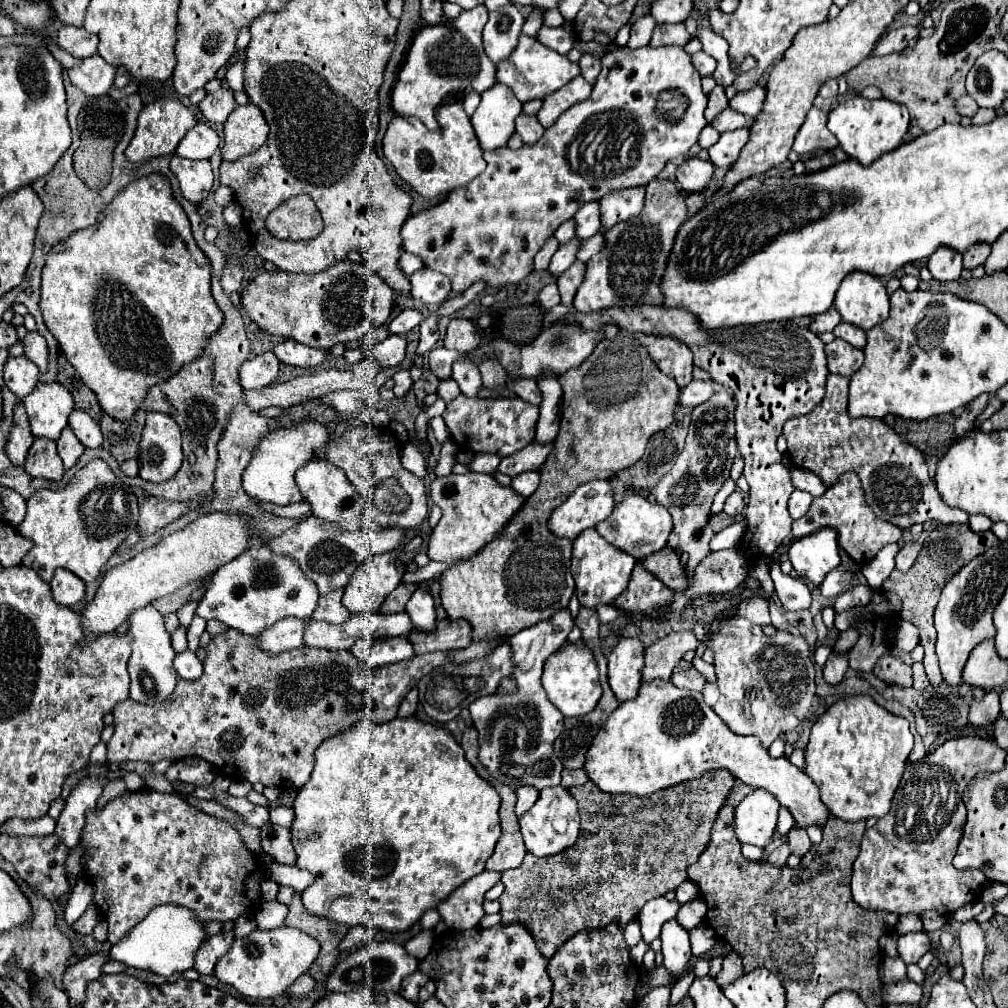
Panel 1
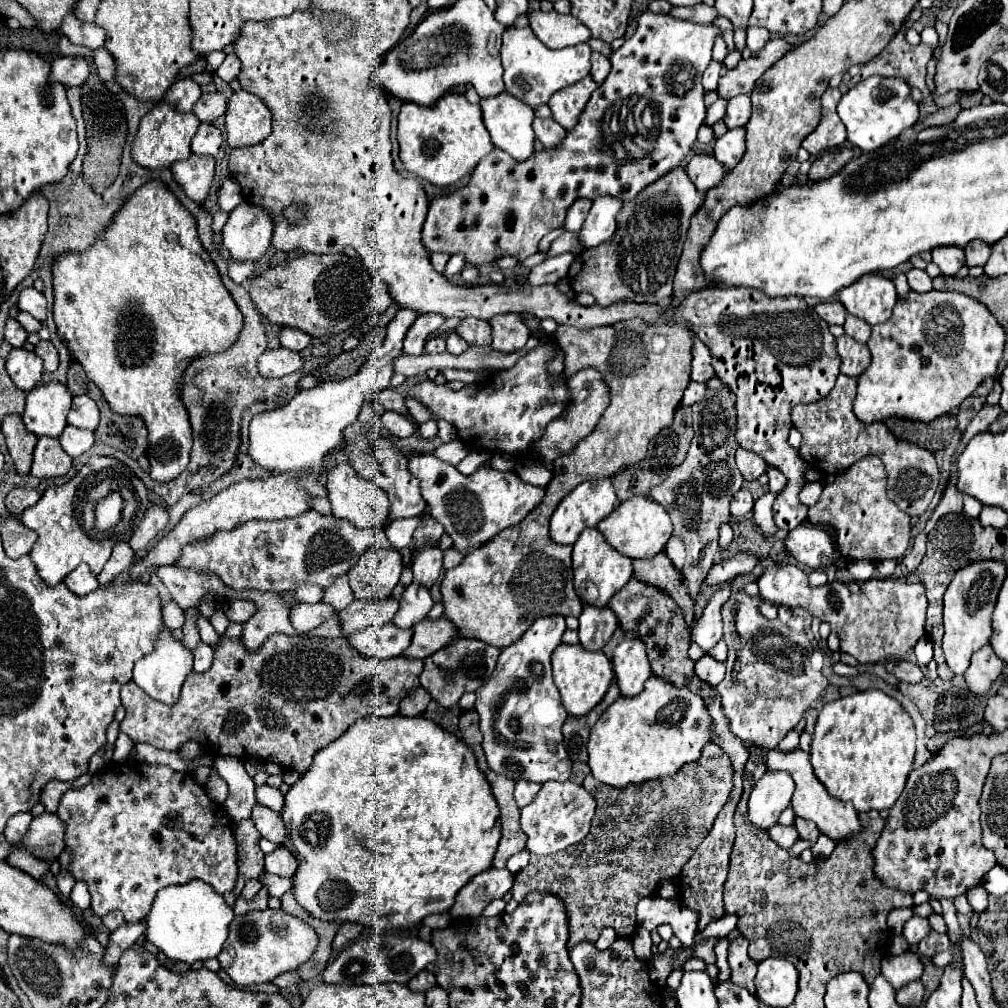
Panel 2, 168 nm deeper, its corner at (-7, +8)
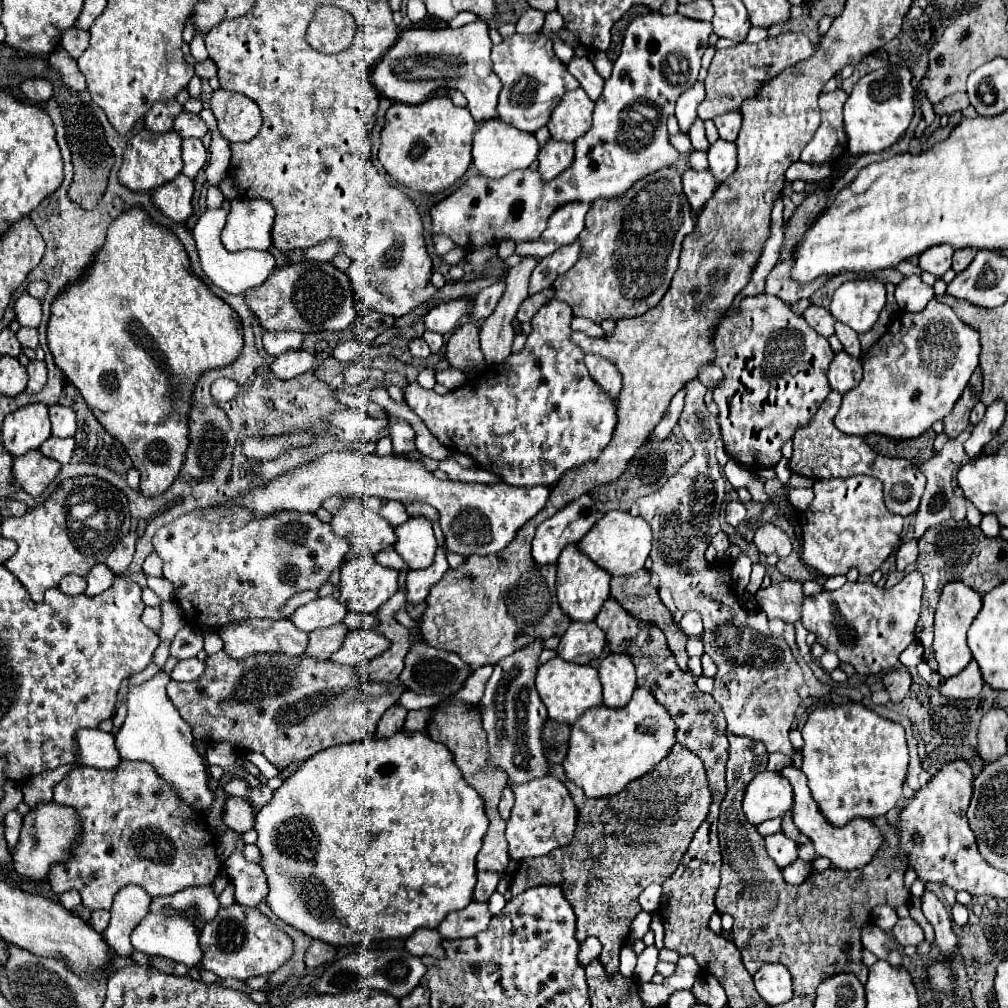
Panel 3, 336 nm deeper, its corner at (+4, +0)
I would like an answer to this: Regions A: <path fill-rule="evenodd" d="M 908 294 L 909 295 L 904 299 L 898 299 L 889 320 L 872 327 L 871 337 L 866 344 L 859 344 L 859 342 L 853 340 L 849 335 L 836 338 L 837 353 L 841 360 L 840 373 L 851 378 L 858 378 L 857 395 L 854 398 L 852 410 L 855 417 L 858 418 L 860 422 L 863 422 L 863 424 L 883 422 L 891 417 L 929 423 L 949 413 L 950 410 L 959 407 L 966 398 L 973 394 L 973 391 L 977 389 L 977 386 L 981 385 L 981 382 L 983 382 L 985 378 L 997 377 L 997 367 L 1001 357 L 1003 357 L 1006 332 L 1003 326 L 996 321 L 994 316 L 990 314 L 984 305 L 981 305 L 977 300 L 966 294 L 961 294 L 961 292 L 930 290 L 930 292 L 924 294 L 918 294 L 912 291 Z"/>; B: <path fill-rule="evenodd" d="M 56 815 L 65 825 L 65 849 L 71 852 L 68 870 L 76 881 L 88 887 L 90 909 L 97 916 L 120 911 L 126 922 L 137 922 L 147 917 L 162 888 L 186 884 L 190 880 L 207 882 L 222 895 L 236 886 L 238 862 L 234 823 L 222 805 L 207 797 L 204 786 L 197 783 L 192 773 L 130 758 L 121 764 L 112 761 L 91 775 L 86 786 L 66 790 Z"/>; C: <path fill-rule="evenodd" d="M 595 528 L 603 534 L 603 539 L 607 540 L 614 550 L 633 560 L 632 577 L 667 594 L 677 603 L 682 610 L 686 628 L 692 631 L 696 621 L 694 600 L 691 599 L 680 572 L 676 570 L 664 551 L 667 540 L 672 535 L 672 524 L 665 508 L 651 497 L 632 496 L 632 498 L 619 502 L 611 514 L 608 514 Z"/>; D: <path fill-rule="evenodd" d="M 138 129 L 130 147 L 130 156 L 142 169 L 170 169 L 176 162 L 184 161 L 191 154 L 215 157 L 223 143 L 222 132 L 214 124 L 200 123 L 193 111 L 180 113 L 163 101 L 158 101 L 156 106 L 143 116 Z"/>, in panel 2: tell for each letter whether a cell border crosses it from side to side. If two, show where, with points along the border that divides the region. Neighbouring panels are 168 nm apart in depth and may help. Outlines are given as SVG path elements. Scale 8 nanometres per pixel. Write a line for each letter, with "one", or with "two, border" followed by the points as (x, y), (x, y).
A: two, border (865, 345), (870, 353), (870, 361), (858, 377)
B: one
C: two, border (663, 551), (656, 553), (652, 557), (633, 560)
D: two, border (200, 123), (190, 140), (189, 145), (192, 153)

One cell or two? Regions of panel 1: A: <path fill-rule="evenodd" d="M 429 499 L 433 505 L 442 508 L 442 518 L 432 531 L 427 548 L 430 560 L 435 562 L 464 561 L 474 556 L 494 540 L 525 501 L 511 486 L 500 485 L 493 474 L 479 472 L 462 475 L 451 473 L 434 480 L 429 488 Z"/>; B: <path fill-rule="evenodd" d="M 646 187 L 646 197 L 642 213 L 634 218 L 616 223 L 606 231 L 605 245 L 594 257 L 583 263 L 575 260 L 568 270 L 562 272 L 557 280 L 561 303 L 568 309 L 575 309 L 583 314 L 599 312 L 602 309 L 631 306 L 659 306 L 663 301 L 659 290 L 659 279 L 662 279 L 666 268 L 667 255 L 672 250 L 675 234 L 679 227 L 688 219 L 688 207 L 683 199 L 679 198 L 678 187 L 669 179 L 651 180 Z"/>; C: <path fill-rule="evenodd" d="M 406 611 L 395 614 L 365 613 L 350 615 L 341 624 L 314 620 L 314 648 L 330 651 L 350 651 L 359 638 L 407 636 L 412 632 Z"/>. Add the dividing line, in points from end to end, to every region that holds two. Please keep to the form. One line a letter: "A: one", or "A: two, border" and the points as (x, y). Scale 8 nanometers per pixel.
A: one
B: two, border (586, 263), (585, 276), (573, 295), (572, 307)
C: one

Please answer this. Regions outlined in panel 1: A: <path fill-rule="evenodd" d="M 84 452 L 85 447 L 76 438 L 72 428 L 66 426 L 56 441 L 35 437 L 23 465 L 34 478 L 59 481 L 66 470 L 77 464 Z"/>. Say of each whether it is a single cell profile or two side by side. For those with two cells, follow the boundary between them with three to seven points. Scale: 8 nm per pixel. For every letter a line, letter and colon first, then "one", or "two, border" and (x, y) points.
A: two, border (55, 441), (57, 454), (65, 470)

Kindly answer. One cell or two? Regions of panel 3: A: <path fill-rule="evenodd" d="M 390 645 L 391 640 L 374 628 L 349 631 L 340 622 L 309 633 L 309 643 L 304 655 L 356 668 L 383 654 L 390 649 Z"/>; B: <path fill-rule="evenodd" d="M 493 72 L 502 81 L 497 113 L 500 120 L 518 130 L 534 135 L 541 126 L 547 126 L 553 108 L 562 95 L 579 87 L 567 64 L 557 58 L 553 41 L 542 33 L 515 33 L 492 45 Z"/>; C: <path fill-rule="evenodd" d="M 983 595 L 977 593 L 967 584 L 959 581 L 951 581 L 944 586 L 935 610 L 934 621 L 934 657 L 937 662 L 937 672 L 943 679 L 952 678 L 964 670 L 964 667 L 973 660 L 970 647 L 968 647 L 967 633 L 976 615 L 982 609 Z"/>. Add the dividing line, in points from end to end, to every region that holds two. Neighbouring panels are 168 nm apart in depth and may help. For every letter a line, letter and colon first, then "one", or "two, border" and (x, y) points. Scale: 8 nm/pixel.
A: two, border (349, 631), (339, 648), (329, 656), (329, 659)
B: one
C: one

